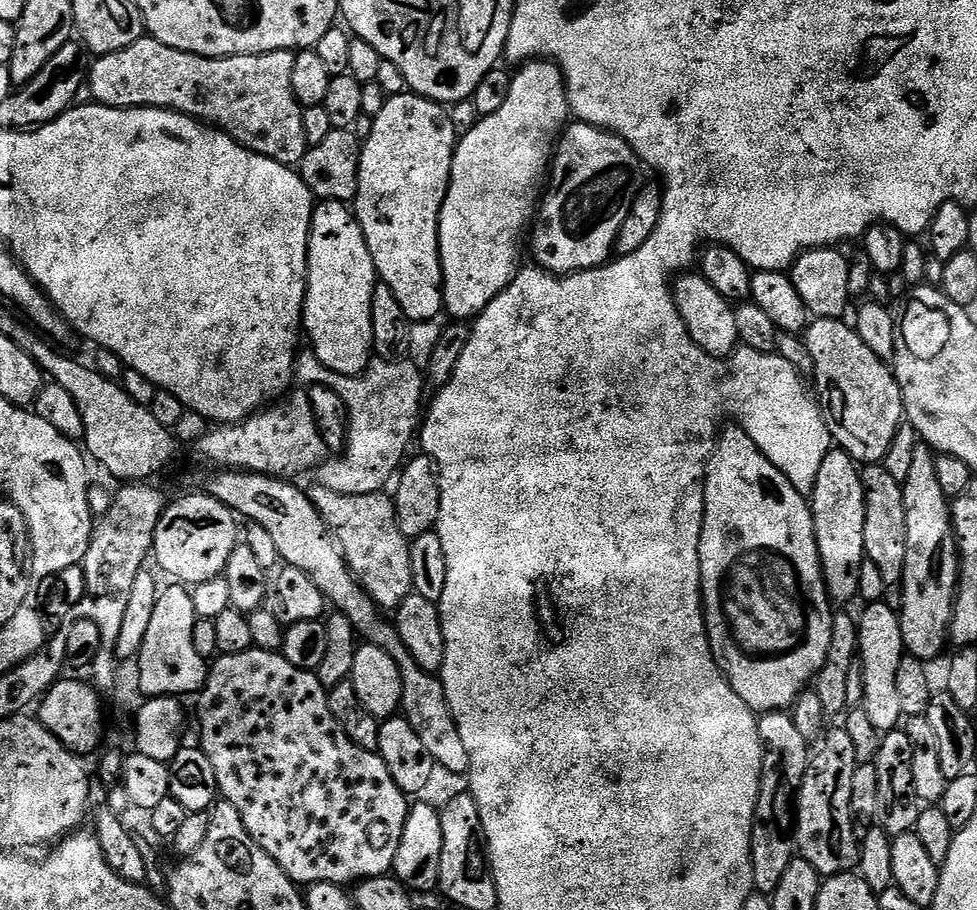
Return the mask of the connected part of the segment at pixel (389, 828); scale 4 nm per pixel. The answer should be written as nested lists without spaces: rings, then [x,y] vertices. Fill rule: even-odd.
[[[255,646],[238,654],[217,655],[211,661],[208,680],[200,699],[200,741],[199,747],[210,758],[210,766],[214,766],[216,786],[219,795],[236,807],[246,830],[252,835],[252,841],[270,858],[278,862],[293,884],[311,886],[313,884],[339,884],[352,886],[361,880],[373,880],[376,876],[387,876],[392,872],[392,863],[402,838],[404,823],[410,807],[409,797],[396,785],[386,762],[375,751],[360,748],[345,734],[344,728],[334,718],[328,705],[329,689],[316,672],[307,672],[298,666],[290,666],[280,652],[267,652],[265,648]]]

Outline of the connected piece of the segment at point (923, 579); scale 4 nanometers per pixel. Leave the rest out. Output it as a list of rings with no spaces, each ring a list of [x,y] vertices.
[[[917,446],[911,449],[911,460],[909,462],[909,470],[906,476],[902,479],[902,496],[904,492],[904,524],[902,520],[902,528],[908,531],[908,540],[903,541],[902,544],[902,572],[904,568],[904,597],[898,603],[898,615],[900,618],[900,629],[902,630],[902,638],[904,639],[904,647],[907,655],[915,656],[917,661],[925,662],[924,660],[932,660],[944,648],[944,640],[949,639],[950,625],[952,622],[952,609],[954,601],[958,595],[958,551],[956,537],[954,535],[952,518],[950,515],[950,500],[944,495],[942,486],[939,485],[938,474],[936,473],[936,460],[934,459],[933,449],[927,446]]]

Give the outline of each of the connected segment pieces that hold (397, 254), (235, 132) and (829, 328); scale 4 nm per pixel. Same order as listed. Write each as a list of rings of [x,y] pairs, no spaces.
[[[415,94],[389,95],[381,106],[380,112],[371,121],[372,129],[368,132],[368,140],[363,141],[360,150],[360,173],[356,183],[356,198],[354,201],[354,215],[362,226],[362,234],[366,238],[366,246],[370,246],[370,254],[374,258],[376,275],[382,281],[383,287],[391,292],[400,311],[409,321],[437,319],[444,312],[444,271],[440,265],[440,207],[448,193],[448,183],[452,177],[452,159],[456,153],[458,131],[448,117],[449,109],[445,105],[437,104],[435,100],[428,100],[425,96]]]
[[[151,38],[135,40],[130,46],[103,57],[100,80],[92,84],[91,99],[111,108],[167,108],[181,112],[205,125],[227,132],[251,152],[262,154],[279,164],[299,165],[309,150],[304,129],[304,108],[292,89],[292,71],[296,56],[287,52],[257,52],[254,56],[195,56],[174,50]]]
[[[817,317],[805,328],[804,341],[813,360],[812,376],[820,381],[821,390],[826,392],[826,418],[835,445],[858,464],[881,463],[904,418],[900,385],[891,367],[862,342],[859,333],[849,323],[847,325],[844,322],[846,321],[840,318]]]

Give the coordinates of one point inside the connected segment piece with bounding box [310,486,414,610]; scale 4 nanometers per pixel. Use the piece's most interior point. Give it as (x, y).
(375, 550)

